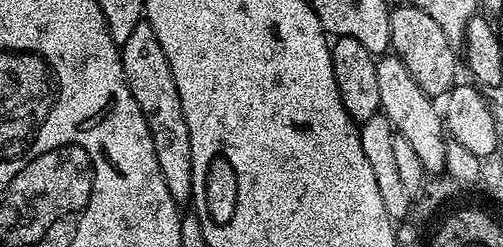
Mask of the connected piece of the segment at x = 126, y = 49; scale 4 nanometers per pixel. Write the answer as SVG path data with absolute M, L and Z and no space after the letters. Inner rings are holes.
M143 20L135 24L131 37L120 43L119 49L131 96L135 96L135 104L139 104L139 108L145 113L147 128L151 132L151 144L155 144L155 160L159 160L159 172L163 172L163 184L167 184L167 192L171 192L171 196L179 204L188 203L193 197L191 132L183 116L179 88L175 88L175 76L171 76L171 64L167 64L163 44L159 44L155 28L151 28L151 24Z

